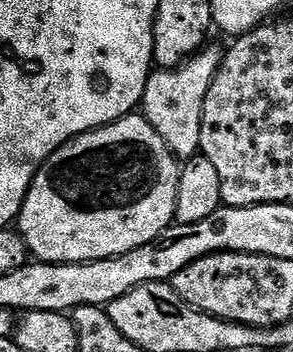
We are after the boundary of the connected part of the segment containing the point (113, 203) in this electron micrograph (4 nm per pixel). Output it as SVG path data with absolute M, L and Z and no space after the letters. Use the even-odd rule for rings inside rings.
M141 115L122 117L118 121L113 121L110 125L94 129L90 133L82 133L75 137L73 141L67 143L67 145L60 146L38 168L38 173L34 176L33 183L30 184L30 190L24 199L22 209L18 212L17 232L21 233L26 240L29 256L47 265L81 265L84 261L103 261L104 259L119 257L128 251L136 251L136 247L144 247L148 243L152 243L163 231L175 224L174 212L176 211L179 172L179 158L175 157L174 152L166 146L164 139L160 139L160 135L156 131L156 127L152 127L152 123L148 123L145 117Z

